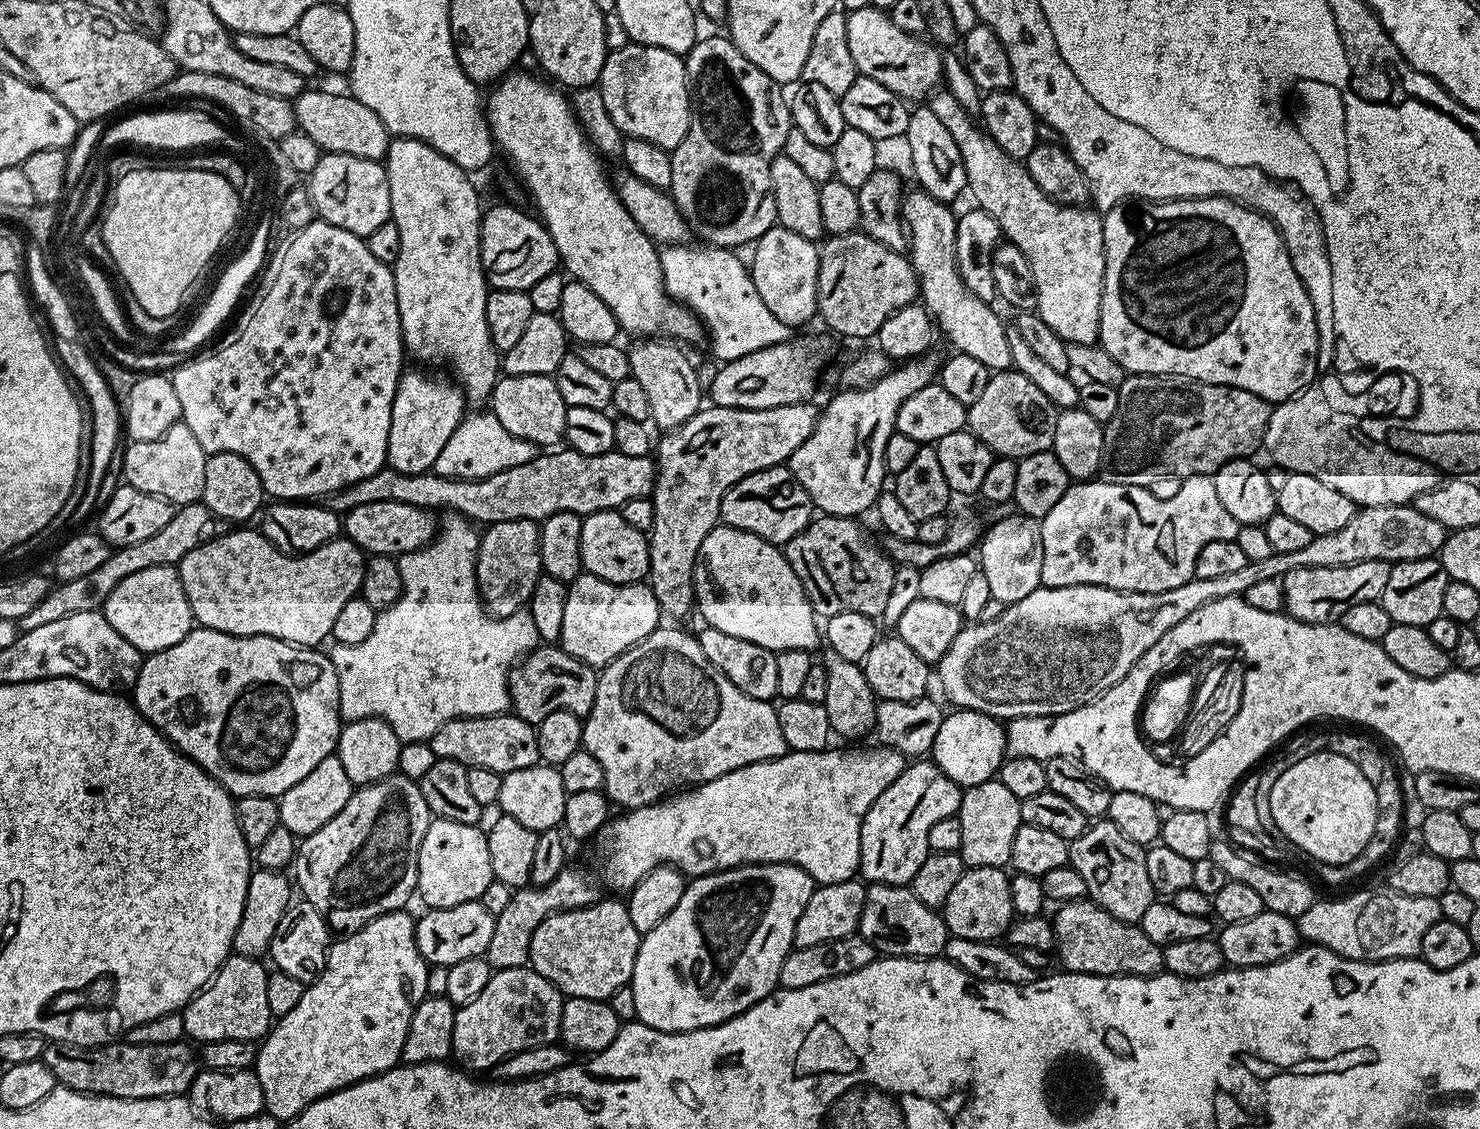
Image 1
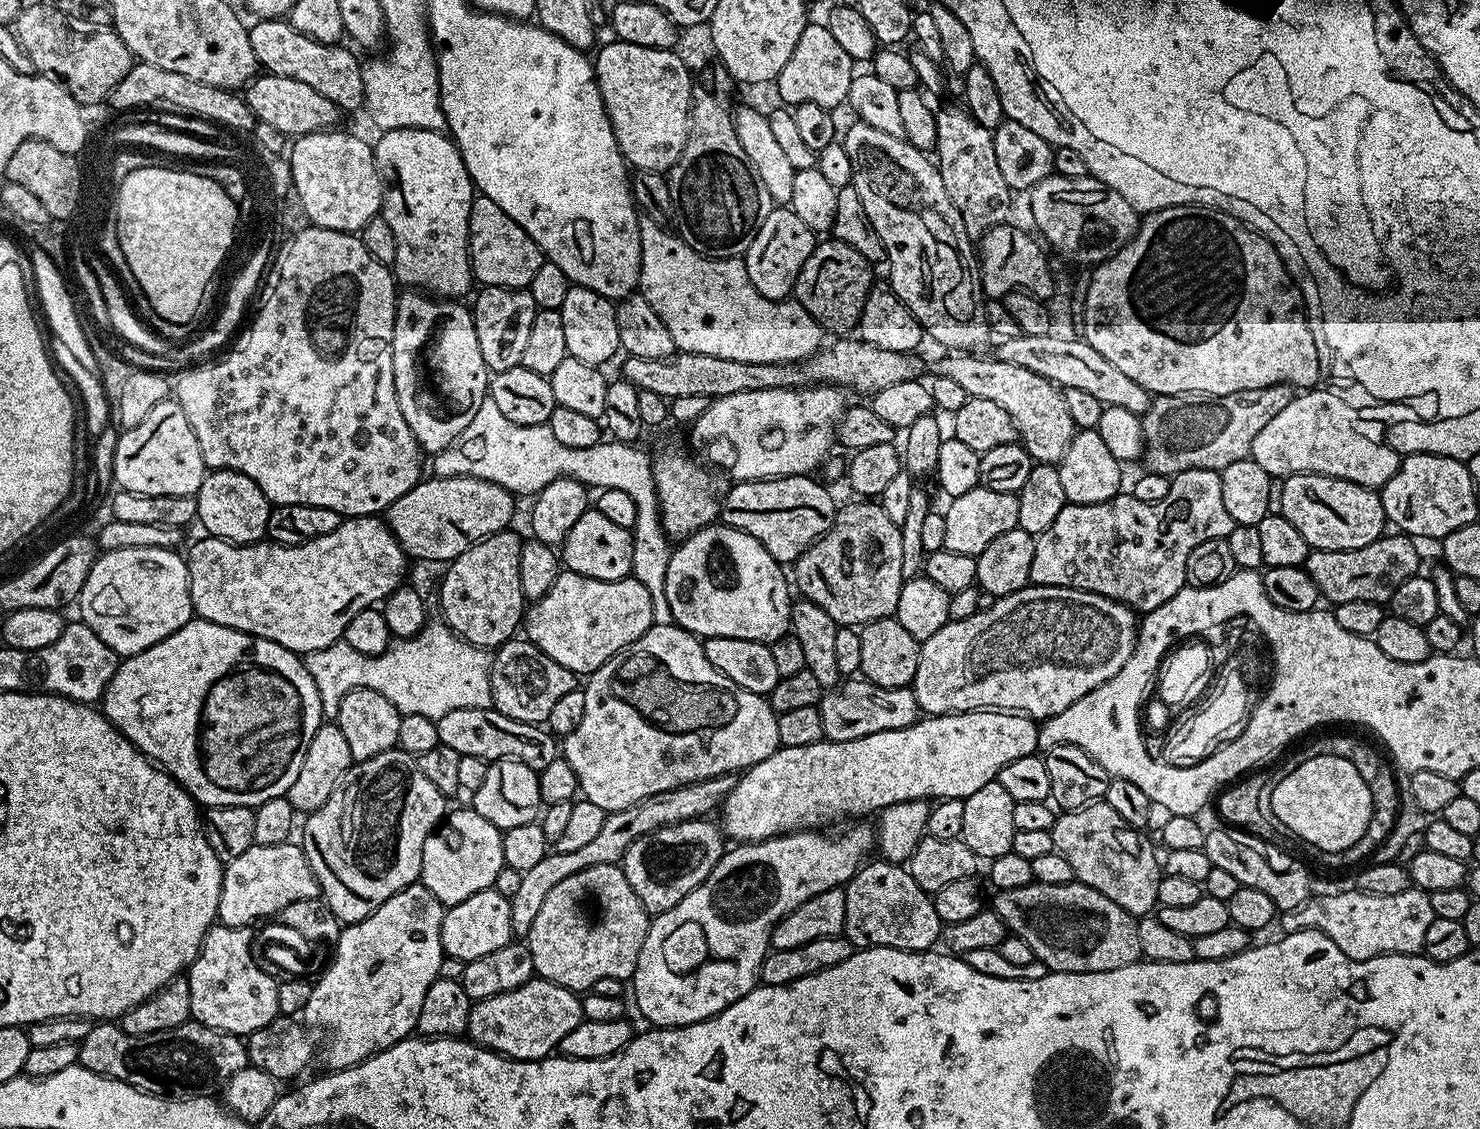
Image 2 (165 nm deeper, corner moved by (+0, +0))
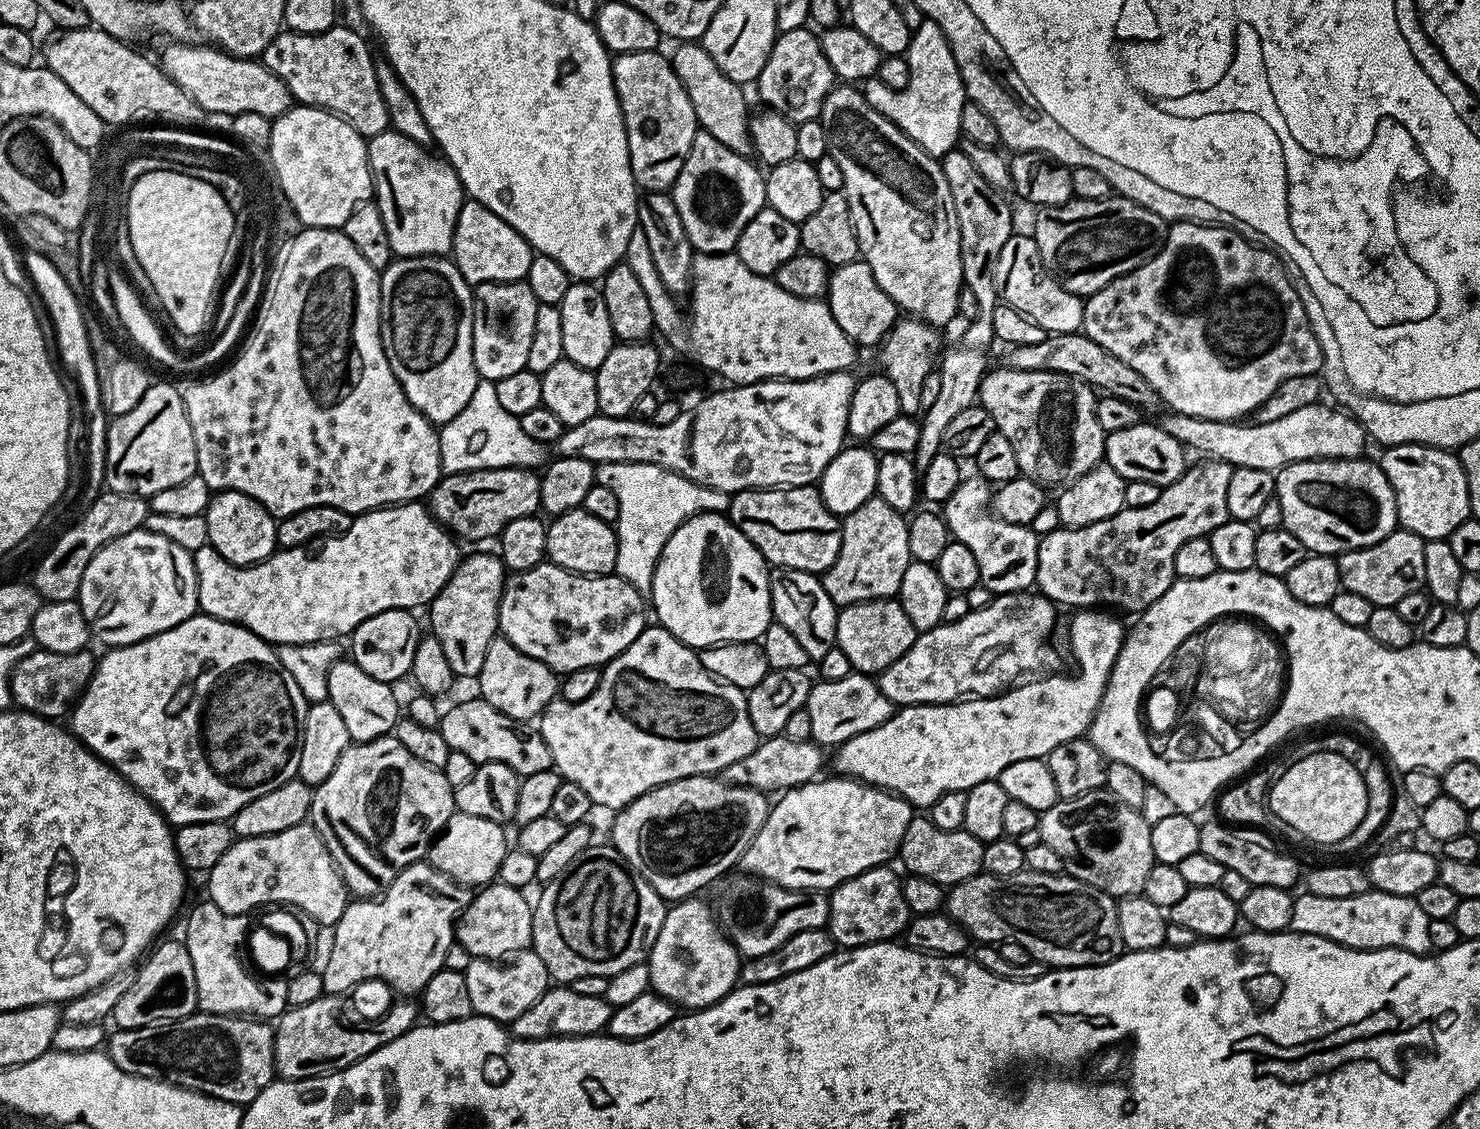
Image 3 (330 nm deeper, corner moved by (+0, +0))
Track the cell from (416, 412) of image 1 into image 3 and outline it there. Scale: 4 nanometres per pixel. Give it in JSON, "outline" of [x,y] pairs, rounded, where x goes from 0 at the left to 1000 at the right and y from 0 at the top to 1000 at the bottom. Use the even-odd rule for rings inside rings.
{"outline":[[[272,227],[266,229],[265,233],[260,236],[257,241],[257,298],[258,299],[259,313],[264,321],[264,328],[266,328],[266,331],[269,335],[269,338],[272,342],[272,345],[274,349],[276,355],[277,355],[291,376],[295,377],[299,377],[301,374],[304,374],[304,370],[309,370],[309,367],[312,367],[312,363],[315,363],[315,360],[318,356],[318,352],[320,349],[323,339],[322,325],[320,324],[320,314],[319,313],[320,261],[320,252],[312,246],[312,243],[309,239],[308,233],[299,227]]]}

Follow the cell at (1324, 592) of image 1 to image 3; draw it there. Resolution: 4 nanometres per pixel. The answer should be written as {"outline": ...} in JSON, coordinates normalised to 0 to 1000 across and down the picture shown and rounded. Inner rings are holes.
{"outline":[[[944,469],[934,477],[934,480],[928,484],[906,489],[903,498],[906,522],[924,530],[930,537],[942,539],[945,531],[950,530],[950,526],[955,526],[962,521],[964,512],[962,479],[958,473]]]}

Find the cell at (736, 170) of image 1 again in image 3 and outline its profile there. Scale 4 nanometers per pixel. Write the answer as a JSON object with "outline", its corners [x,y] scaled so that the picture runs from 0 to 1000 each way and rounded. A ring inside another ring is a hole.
{"outline":[[[471,116],[466,136],[464,136],[464,143],[461,143],[461,151],[453,167],[455,182],[458,182],[458,193],[464,200],[464,211],[466,211],[471,224],[497,221],[501,204],[507,200],[507,193],[518,183],[517,153],[513,151],[506,139],[488,129],[482,119]]]}

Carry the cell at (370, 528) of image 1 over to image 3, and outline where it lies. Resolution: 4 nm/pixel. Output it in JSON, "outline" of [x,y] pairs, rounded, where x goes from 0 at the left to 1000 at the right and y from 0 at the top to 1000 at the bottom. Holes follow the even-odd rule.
{"outline":[[[326,415],[322,418],[307,418],[298,421],[288,446],[297,464],[299,464],[306,475],[314,478],[330,478],[337,476],[338,471],[347,459],[355,459],[366,453],[366,419],[358,415]]]}

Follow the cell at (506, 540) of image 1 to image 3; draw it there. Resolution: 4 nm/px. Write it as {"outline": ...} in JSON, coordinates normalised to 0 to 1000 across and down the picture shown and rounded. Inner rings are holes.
{"outline":[[[334,488],[314,492],[289,539],[292,548],[291,562],[299,569],[306,600],[324,600],[326,586],[328,586],[328,576],[331,576],[331,569],[336,566],[338,558],[338,531],[341,513],[341,497]]]}

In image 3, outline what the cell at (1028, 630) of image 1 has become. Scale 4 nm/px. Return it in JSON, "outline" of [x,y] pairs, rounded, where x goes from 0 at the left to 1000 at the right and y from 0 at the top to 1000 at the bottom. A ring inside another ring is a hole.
{"outline":[[[697,523],[681,524],[668,531],[670,532],[663,539],[657,538],[652,546],[647,547],[647,551],[636,552],[628,560],[621,561],[618,572],[615,572],[607,586],[601,586],[599,593],[593,596],[595,613],[601,618],[603,625],[642,624],[652,618],[675,616],[690,601],[689,595],[700,597],[710,593],[708,591],[713,586],[714,581],[708,571],[708,562],[714,553],[714,536]]]}

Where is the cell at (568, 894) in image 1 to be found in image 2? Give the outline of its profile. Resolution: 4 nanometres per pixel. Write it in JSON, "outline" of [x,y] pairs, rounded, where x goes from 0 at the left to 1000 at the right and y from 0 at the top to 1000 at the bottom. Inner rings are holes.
{"outline":[[[493,686],[461,694],[455,700],[447,700],[447,703],[439,703],[439,707],[434,707],[434,710],[428,710],[428,714],[423,714],[417,719],[410,720],[407,728],[407,736],[397,748],[391,753],[371,754],[370,757],[366,760],[366,764],[362,764],[359,770],[351,774],[350,788],[345,795],[345,817],[347,830],[356,830],[358,820],[361,820],[361,813],[364,810],[364,802],[369,799],[369,792],[372,792],[372,788],[374,788],[377,781],[399,767],[419,765],[427,747],[442,735],[455,732],[458,728],[478,724],[480,721],[478,719],[483,715],[484,717],[493,703],[493,700],[496,700],[497,693],[498,688]]]}

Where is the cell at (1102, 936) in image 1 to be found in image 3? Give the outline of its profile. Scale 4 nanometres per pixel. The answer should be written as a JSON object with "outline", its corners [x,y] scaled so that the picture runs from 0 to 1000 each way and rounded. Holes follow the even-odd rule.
{"outline":[[[663,771],[662,775],[655,778],[649,783],[644,783],[639,790],[639,810],[642,812],[645,818],[651,821],[652,826],[657,833],[661,834],[665,838],[673,838],[679,833],[688,834],[688,838],[693,838],[693,841],[697,846],[698,850],[702,850],[703,854],[707,854],[709,858],[715,857],[733,857],[734,856],[742,856],[743,854],[749,854],[751,850],[755,850],[756,847],[759,846],[761,841],[758,834],[758,824],[755,824],[755,806],[754,805],[755,798],[745,788],[736,785],[730,779],[726,779],[725,776],[717,774],[701,774],[701,772],[691,771],[685,774],[682,778],[676,776],[670,776],[669,773]]]}

